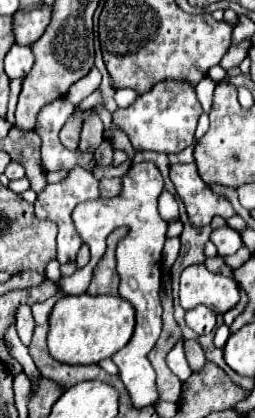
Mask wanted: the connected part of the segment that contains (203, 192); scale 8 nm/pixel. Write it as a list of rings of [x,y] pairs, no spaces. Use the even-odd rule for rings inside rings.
[[[195,163],[171,165],[169,177],[175,183],[177,195],[185,203],[185,209],[187,209],[187,215],[189,215],[189,221],[193,223],[193,227],[209,225],[215,215],[219,215],[223,219],[235,215],[231,203],[225,197],[215,195],[203,183],[203,179],[197,173]]]

